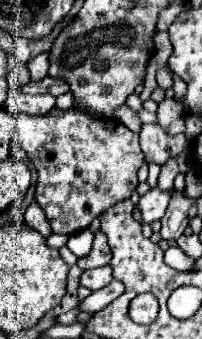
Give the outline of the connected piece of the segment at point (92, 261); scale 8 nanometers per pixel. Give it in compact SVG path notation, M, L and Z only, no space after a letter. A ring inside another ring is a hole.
M98 230L94 236L94 244L92 244L90 254L84 258L78 258L76 264L78 264L78 268L88 270L88 268L106 266L108 262L110 262L110 246L106 244L106 236L102 236L102 232Z

